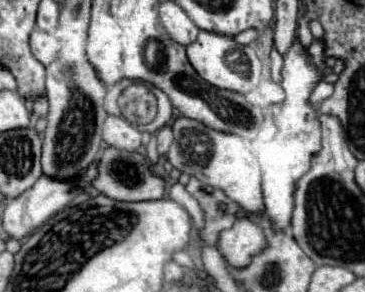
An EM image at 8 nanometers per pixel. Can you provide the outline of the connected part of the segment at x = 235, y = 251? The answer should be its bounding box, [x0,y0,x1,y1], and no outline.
[217,215,267,269]

